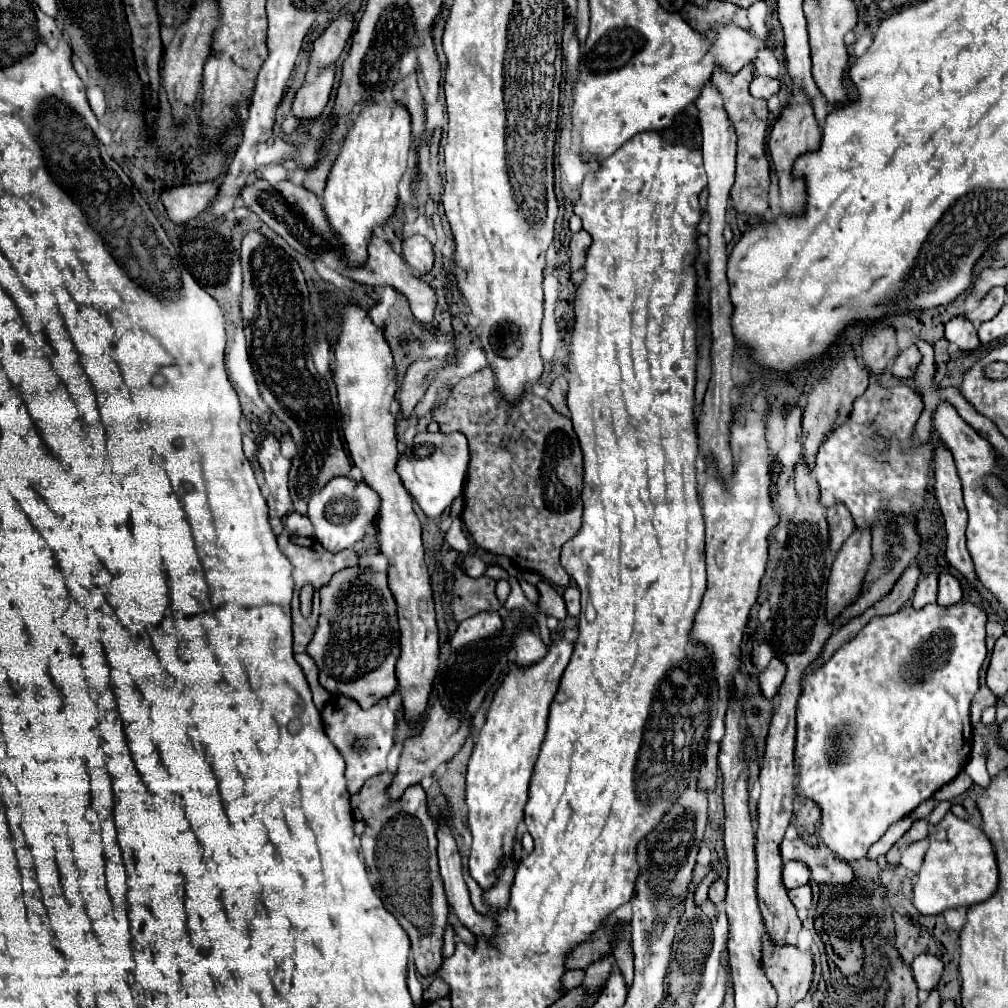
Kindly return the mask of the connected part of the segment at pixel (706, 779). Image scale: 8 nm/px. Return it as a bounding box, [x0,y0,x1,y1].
[698,743,720,789]

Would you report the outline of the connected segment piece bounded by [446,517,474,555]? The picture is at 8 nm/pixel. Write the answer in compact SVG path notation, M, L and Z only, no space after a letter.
M454 517L452 525L450 525L450 531L446 533L446 543L450 545L450 549L456 549L464 555L474 551L474 545L468 541L468 535L462 529L462 519L460 517Z

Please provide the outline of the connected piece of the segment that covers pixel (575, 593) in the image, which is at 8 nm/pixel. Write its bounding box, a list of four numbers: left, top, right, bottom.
[564,585,580,617]

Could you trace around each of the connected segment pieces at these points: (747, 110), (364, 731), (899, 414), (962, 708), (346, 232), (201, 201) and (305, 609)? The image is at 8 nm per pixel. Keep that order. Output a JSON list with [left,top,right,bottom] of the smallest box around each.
[[712,67,770,217],[322,695,396,793],[812,381,932,527],[794,601,988,861],[322,101,412,265],[162,181,220,223],[300,585,314,619]]

